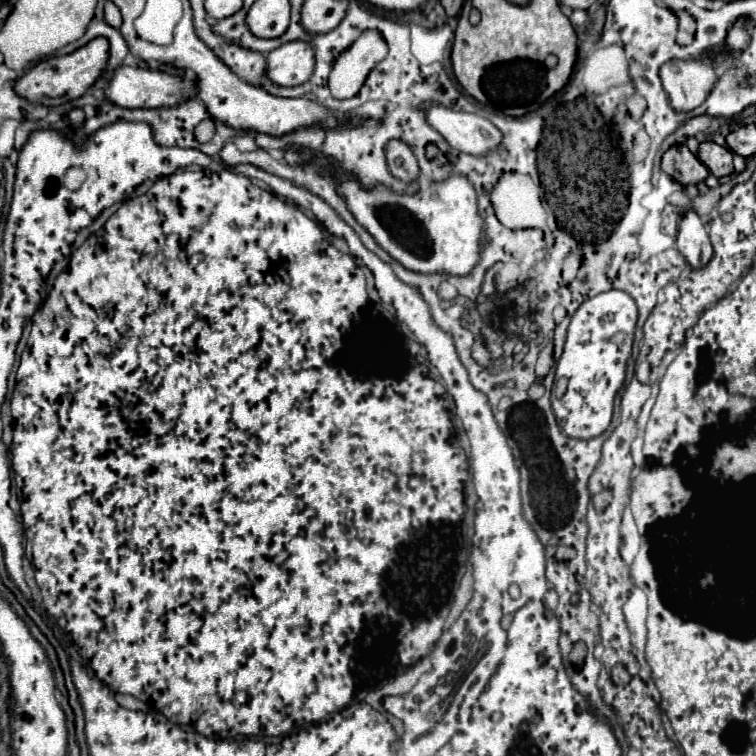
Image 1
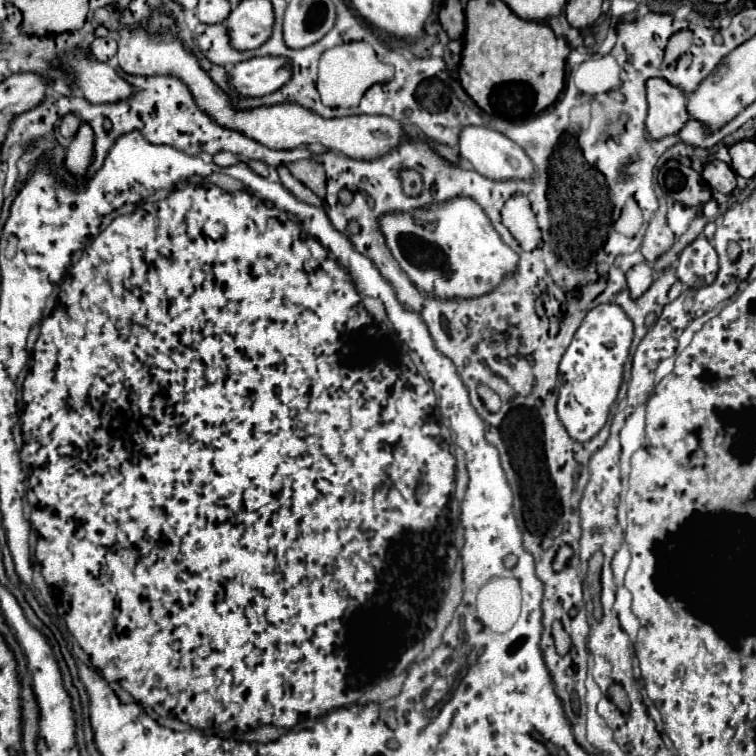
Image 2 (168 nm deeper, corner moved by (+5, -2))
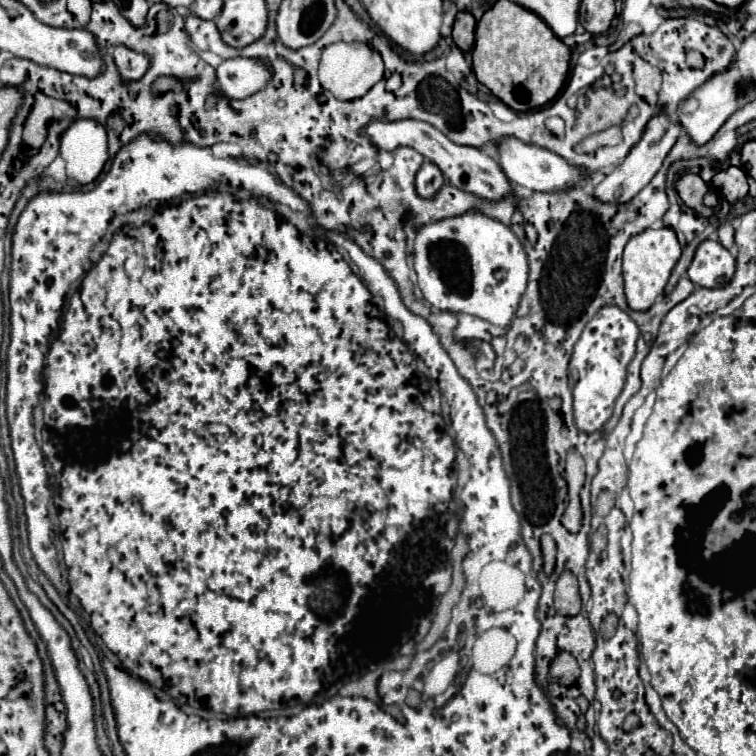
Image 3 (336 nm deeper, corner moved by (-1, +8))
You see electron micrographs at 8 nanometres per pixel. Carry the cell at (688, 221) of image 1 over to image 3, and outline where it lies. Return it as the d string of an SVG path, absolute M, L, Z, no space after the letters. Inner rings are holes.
M703 240L691 260L687 276L703 288L725 286L735 272L735 258L717 240Z

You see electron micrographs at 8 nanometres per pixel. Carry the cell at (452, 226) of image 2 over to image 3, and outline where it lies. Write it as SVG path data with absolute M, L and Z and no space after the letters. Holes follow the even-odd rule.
M479 210L423 224L415 232L413 268L423 298L449 312L465 312L507 328L527 286L527 254L509 226Z

